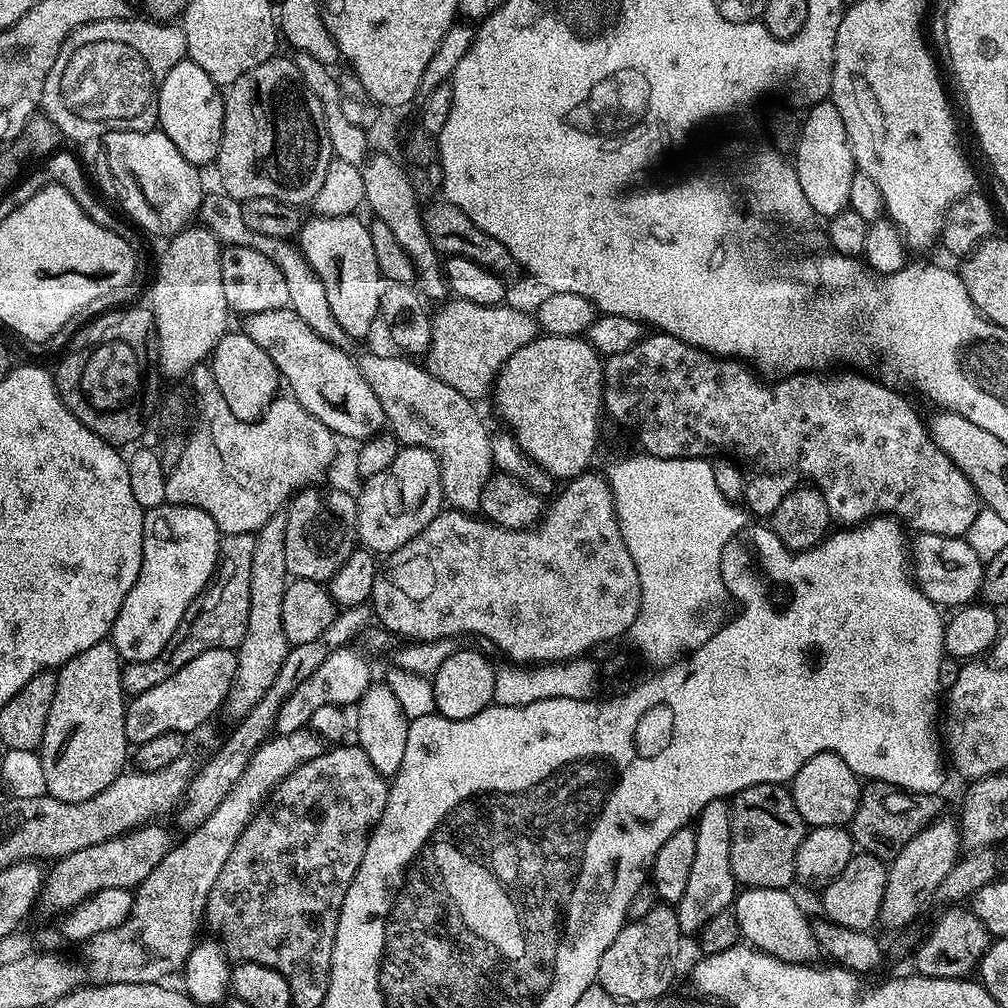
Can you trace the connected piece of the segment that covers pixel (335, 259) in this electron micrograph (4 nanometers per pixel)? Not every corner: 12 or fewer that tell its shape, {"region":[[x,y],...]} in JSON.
{"region":[[359,215],[305,219],[298,247],[353,338],[386,281]]}

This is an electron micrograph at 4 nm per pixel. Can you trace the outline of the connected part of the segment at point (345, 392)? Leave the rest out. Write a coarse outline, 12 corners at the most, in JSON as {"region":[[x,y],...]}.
{"region":[[296,315],[272,324],[287,391],[337,437],[385,427],[357,361]]}

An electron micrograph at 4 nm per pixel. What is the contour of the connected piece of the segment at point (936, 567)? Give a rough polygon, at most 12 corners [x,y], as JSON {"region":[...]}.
{"region":[[959,536],[914,540],[926,598],[955,610],[984,587],[985,561]]}

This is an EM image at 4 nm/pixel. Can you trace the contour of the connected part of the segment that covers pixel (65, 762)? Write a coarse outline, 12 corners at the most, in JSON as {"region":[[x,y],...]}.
{"region":[[111,642],[60,665],[38,749],[47,795],[86,802],[130,745]]}

